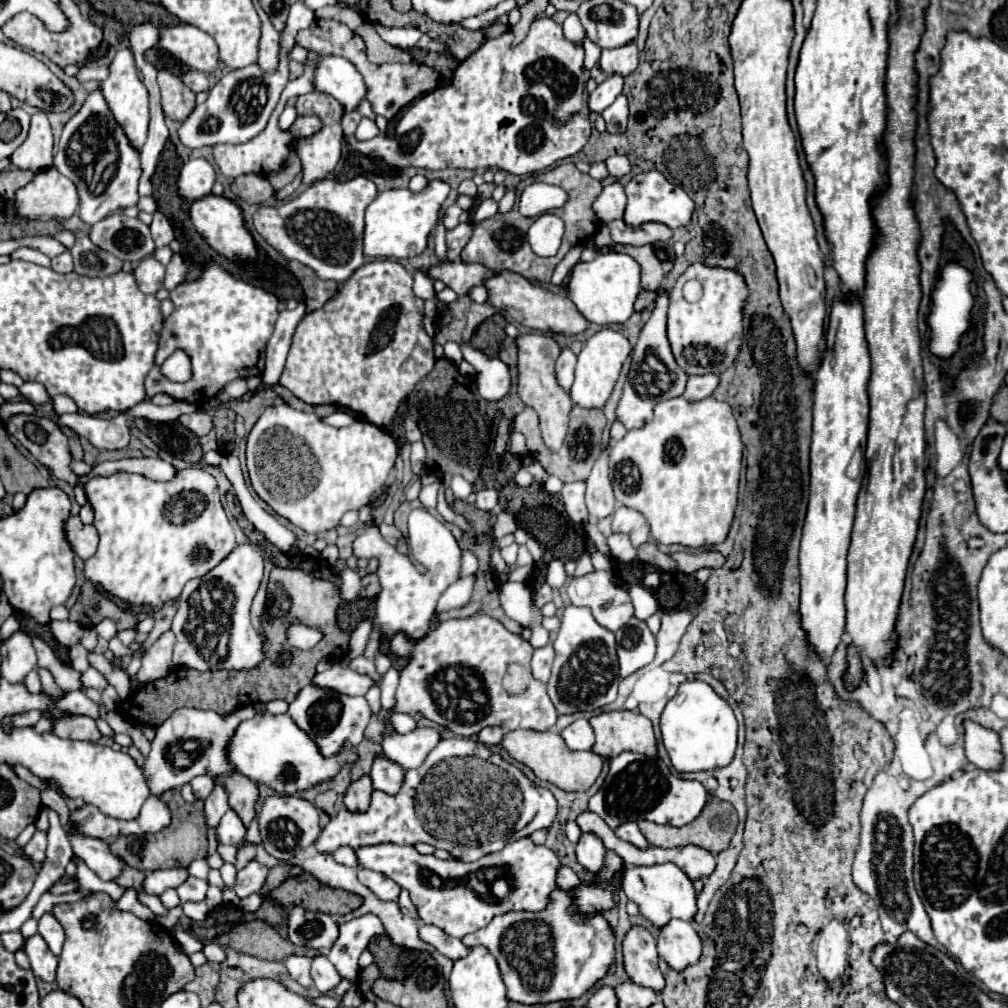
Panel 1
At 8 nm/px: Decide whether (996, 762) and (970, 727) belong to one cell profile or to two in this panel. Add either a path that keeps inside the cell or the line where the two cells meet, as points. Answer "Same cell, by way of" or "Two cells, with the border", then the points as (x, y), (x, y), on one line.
Same cell, by way of (975, 749)

